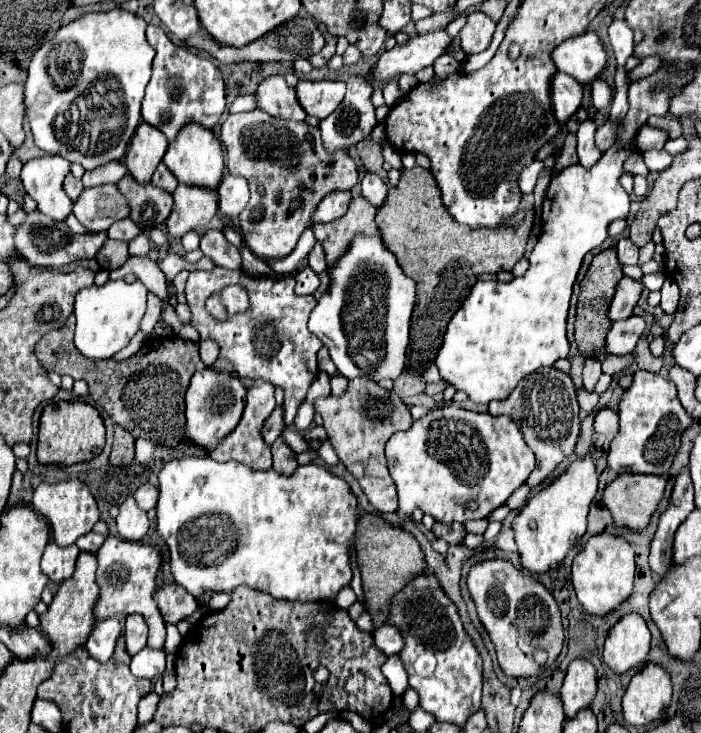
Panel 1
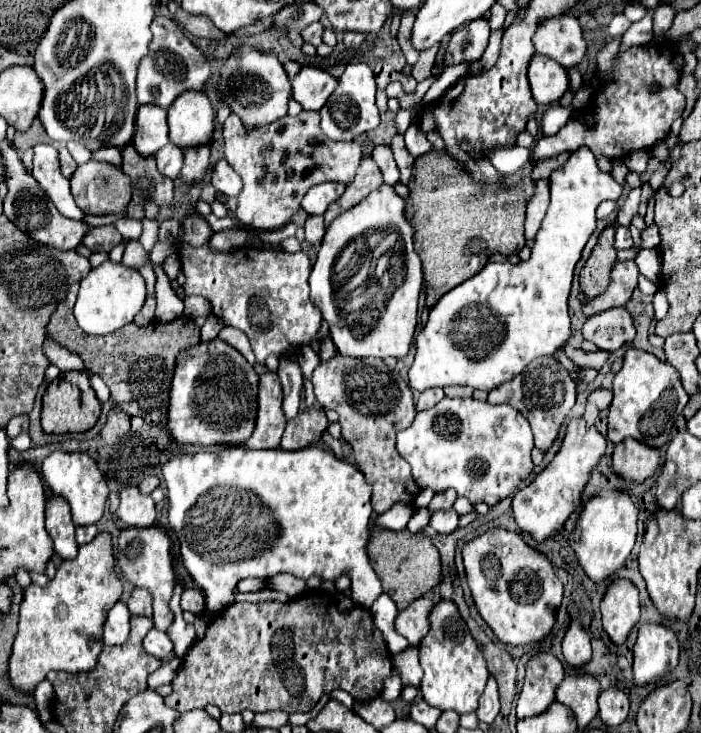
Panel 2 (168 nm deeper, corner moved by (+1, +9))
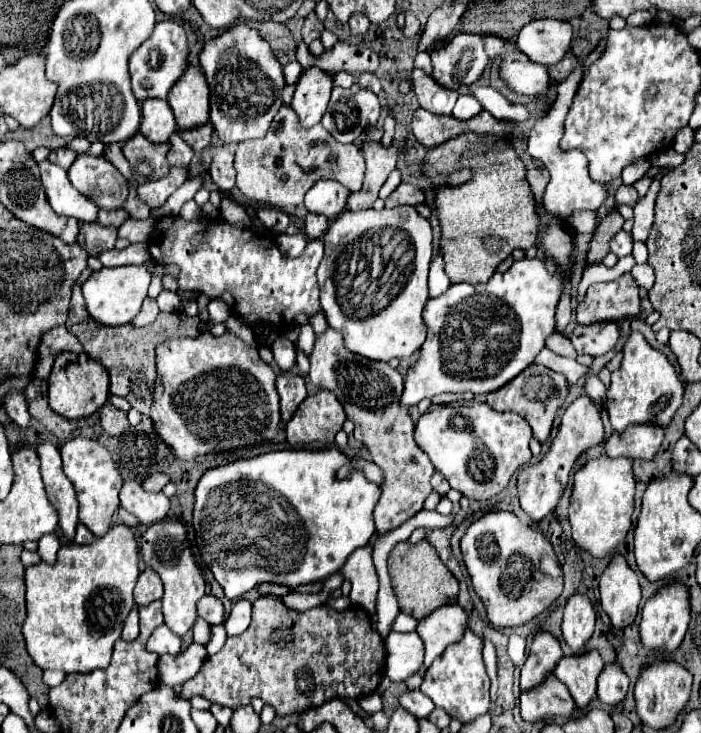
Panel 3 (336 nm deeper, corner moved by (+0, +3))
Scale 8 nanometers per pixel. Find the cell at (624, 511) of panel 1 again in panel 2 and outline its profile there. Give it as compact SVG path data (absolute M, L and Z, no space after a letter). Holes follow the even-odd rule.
M625 439L615 445L611 455L615 473L625 479L643 481L651 477L659 465L659 451L637 443L635 439Z

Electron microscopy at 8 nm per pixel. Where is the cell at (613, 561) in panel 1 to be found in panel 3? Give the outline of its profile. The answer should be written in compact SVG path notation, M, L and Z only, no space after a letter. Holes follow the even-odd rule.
M600 457L586 463L574 475L574 489L570 497L570 525L572 539L578 547L594 559L604 559L626 543L634 513L634 475L632 461L626 457Z

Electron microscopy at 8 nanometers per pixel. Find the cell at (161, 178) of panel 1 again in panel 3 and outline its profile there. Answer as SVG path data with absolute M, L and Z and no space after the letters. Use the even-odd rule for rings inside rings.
M174 133L174 135L168 139L168 143L170 143L170 151L168 151L168 155L166 155L168 163L170 163L172 167L174 167L174 165L180 165L180 167L188 165L190 159L194 157L194 153L192 153L192 149L180 139L180 135Z

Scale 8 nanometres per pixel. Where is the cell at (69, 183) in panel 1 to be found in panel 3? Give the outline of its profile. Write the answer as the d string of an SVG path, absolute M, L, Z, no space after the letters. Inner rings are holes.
M54 149L54 151L50 151L50 161L52 163L56 163L56 165L60 165L62 169L70 169L70 165L72 165L72 161L76 159L78 155L76 153L72 153L72 151L66 151L66 149Z

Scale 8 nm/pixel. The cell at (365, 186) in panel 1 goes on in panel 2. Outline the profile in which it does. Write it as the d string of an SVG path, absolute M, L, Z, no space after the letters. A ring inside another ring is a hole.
M381 185L327 227L309 287L311 301L329 323L331 339L341 355L385 359L409 353L423 287L413 235L415 229L405 217L405 201L389 185Z

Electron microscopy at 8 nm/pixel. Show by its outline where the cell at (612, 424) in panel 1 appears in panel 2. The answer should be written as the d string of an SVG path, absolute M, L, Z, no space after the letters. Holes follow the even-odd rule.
M595 389L595 391L591 391L589 393L589 403L593 403L593 405L597 405L597 409L599 411L603 411L603 409L607 409L609 407L609 403L611 403L611 399L613 399L613 395L611 395L611 391L607 391L607 389Z

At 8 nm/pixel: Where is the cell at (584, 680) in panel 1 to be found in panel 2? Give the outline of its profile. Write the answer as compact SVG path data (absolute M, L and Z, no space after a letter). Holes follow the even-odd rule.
M571 621L571 625L567 627L567 633L563 637L563 655L573 669L583 667L591 659L589 633L579 621Z

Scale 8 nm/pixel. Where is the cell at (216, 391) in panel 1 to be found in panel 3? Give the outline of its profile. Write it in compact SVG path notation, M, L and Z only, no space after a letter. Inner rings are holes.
M202 331L198 337L178 337L158 345L158 381L152 403L152 421L156 433L174 451L178 459L190 461L214 451L232 451L260 445L278 433L278 393L274 389L274 371L260 361L258 351L246 345L234 333L212 337Z

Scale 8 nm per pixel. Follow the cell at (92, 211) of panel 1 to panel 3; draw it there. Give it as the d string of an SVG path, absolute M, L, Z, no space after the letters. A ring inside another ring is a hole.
M78 155L68 169L72 185L100 209L122 209L128 197L128 181L124 175L104 157Z

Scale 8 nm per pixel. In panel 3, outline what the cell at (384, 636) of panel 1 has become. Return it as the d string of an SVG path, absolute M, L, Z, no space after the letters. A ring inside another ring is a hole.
M456 603L442 605L434 609L430 615L418 621L416 633L420 635L426 655L424 665L430 667L430 663L454 641L460 641L464 629L468 627L468 615L458 607Z

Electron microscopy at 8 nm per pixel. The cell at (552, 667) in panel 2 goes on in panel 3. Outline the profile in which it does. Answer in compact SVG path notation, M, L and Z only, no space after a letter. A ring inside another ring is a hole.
M538 633L520 673L520 691L530 691L542 685L560 659L562 649L558 639L554 639L550 633Z

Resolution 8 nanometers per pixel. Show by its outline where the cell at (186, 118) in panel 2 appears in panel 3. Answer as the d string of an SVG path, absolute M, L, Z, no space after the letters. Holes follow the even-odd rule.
M190 65L186 77L170 89L168 103L174 111L178 131L206 125L210 121L210 93L204 73Z

